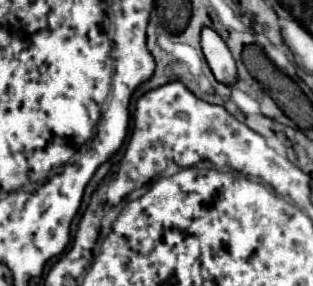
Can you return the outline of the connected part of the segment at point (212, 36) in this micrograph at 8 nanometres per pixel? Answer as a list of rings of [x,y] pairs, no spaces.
[[[210,27],[202,29],[202,51],[204,51],[204,57],[206,57],[214,77],[220,83],[230,85],[236,81],[234,57],[230,53],[230,49],[226,47],[226,43],[222,41],[222,37]]]

